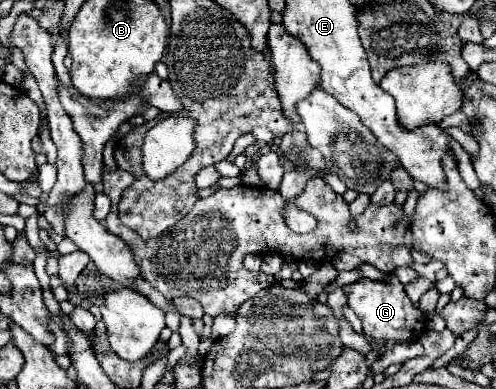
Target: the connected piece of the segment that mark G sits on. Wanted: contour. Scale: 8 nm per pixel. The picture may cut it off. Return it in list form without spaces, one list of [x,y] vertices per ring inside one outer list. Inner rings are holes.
[[[359,279],[351,285],[343,287],[349,307],[357,313],[357,317],[363,323],[363,333],[365,337],[371,339],[383,339],[383,341],[411,341],[421,335],[425,327],[425,315],[421,309],[417,309],[411,299],[407,297],[403,285],[393,279],[391,283],[381,283],[381,281],[371,281],[371,279]]]

